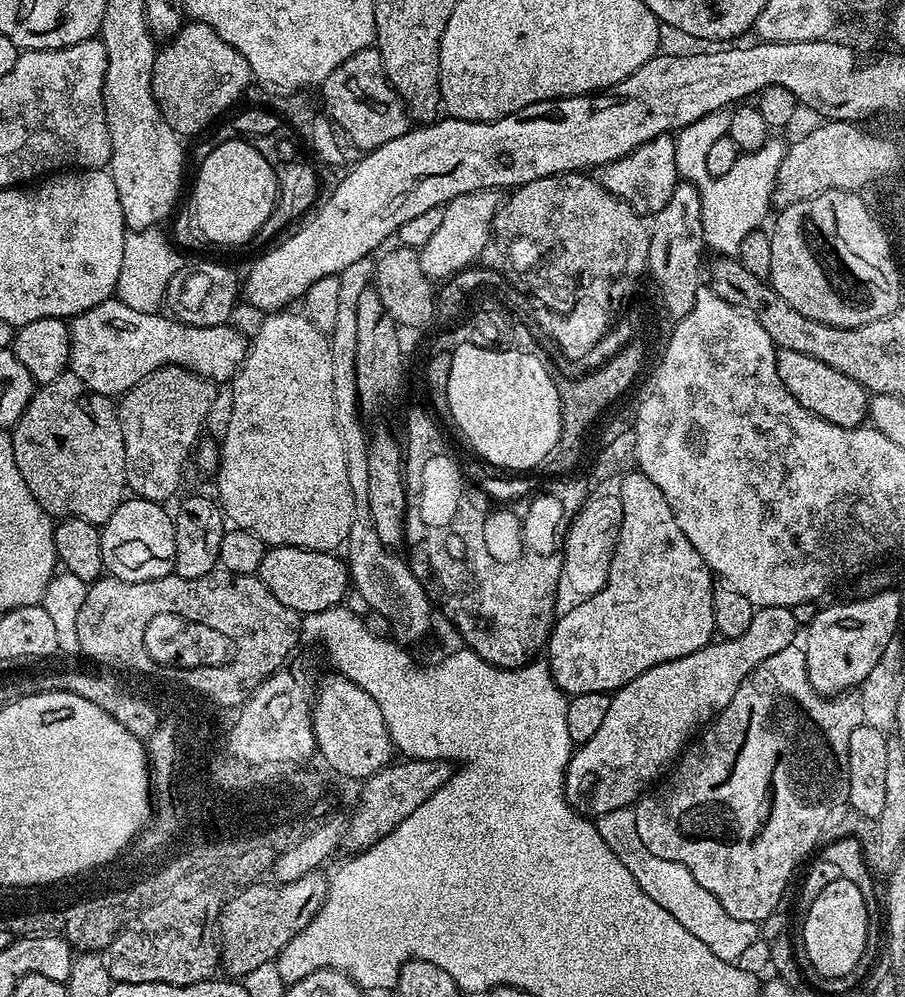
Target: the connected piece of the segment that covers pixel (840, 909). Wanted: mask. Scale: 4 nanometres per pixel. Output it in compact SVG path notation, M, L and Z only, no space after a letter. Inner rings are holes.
M841 879L826 886L815 898L810 910L802 916L802 922L806 954L819 974L826 978L840 978L860 968L860 959L866 950L868 918L866 902L854 882Z

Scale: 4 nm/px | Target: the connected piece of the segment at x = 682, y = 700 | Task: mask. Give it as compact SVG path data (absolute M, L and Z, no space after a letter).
M756 608L746 634L736 640L713 642L694 654L662 662L616 689L611 693L610 710L606 710L602 726L570 758L564 775L568 805L593 817L635 805L661 779L660 771L667 769L685 751L689 741L732 701L734 690L742 681L766 658L797 643L796 631L793 609Z

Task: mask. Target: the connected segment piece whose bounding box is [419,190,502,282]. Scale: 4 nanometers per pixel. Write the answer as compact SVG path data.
M495 191L471 192L454 198L443 207L442 226L426 242L424 248L419 249L420 261L424 275L433 282L443 282L456 272L464 268L471 268L481 259L483 250L493 239L492 223L496 211L500 209L501 197Z

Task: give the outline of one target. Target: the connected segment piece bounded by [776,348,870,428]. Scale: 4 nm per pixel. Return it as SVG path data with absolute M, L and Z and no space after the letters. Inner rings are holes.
M779 349L776 354L778 362L778 378L782 378L782 386L798 398L806 410L818 414L826 422L843 428L858 428L865 423L868 416L870 396L866 389L854 378L846 378L842 370L834 370L834 366L826 366L826 362L818 362L818 358L809 358L806 354L798 354L794 350Z

